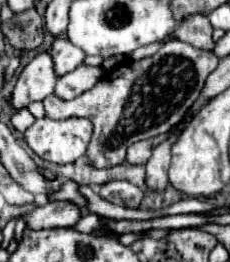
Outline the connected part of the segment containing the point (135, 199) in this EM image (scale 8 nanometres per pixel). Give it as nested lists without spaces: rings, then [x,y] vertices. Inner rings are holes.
[[[109,181],[99,187],[99,195],[111,203],[125,207],[139,207],[143,199],[143,191],[129,181]]]

